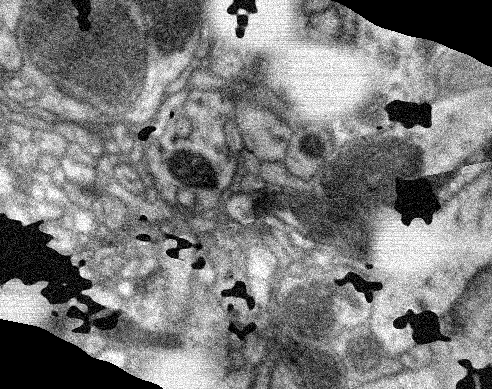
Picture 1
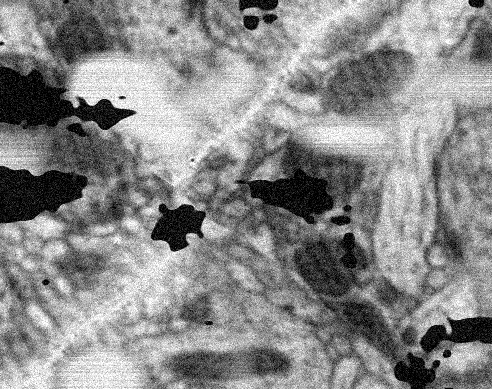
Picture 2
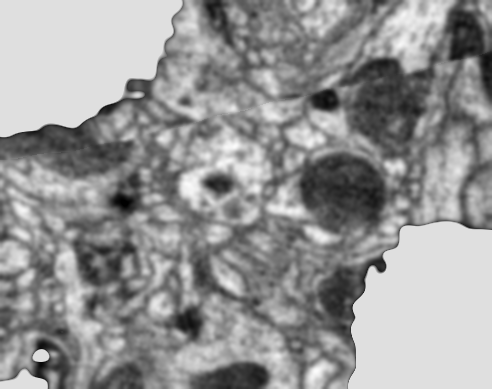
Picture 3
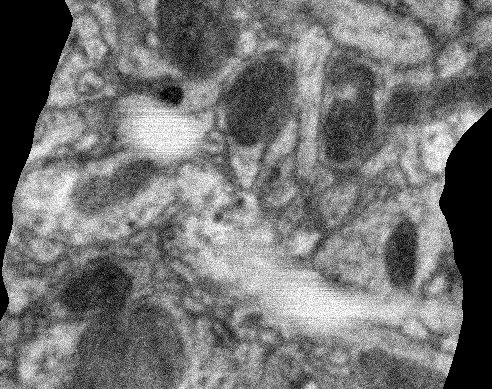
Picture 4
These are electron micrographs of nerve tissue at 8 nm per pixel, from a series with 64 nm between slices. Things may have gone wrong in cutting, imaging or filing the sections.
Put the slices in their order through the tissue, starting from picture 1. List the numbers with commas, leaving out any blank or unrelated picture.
1, 2, 3, 4

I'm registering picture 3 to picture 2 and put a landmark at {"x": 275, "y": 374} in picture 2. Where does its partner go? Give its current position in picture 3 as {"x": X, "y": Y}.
{"x": 250, "y": 388}

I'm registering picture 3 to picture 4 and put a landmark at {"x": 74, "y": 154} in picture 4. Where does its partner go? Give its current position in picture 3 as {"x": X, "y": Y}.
{"x": 226, "y": 12}

